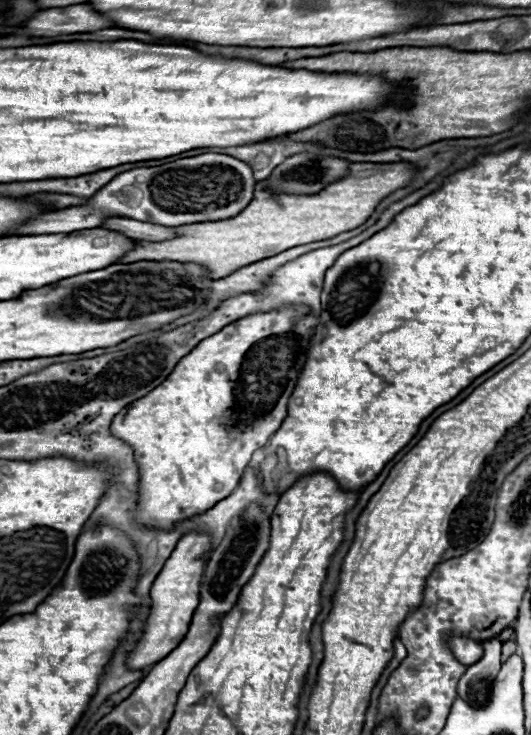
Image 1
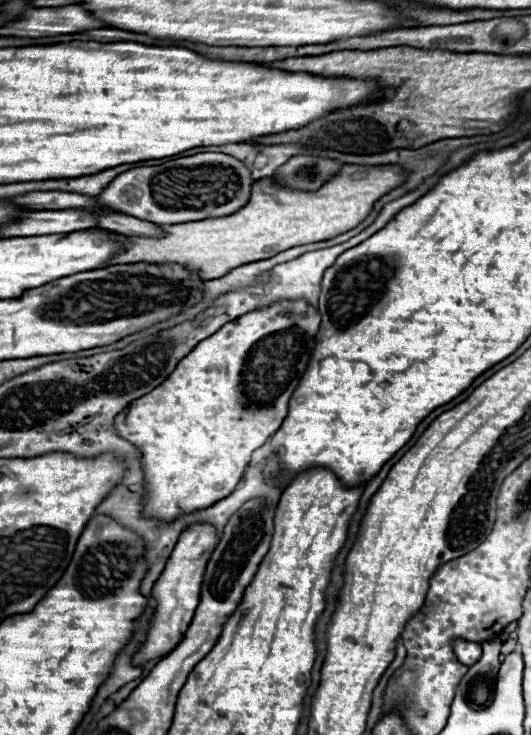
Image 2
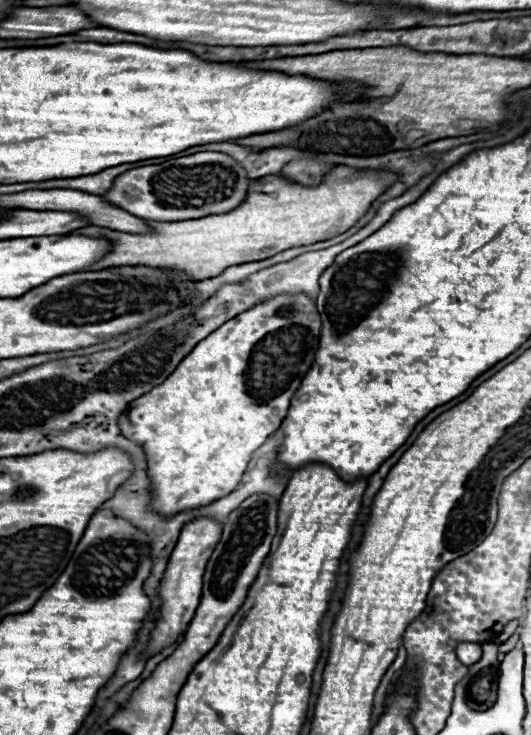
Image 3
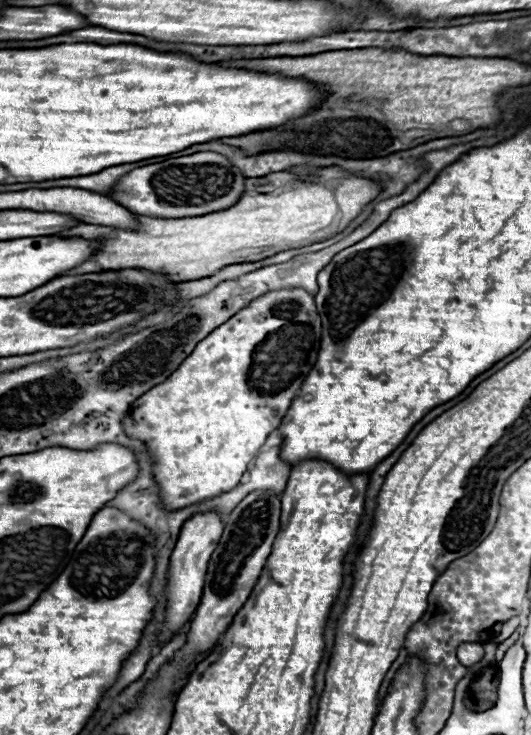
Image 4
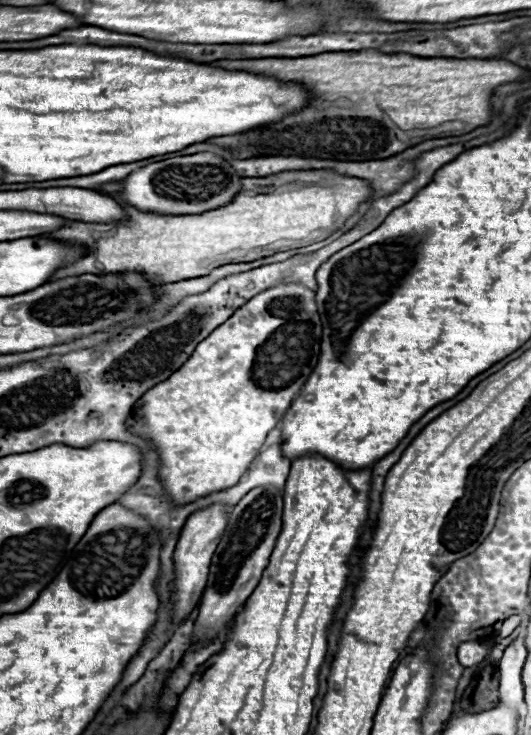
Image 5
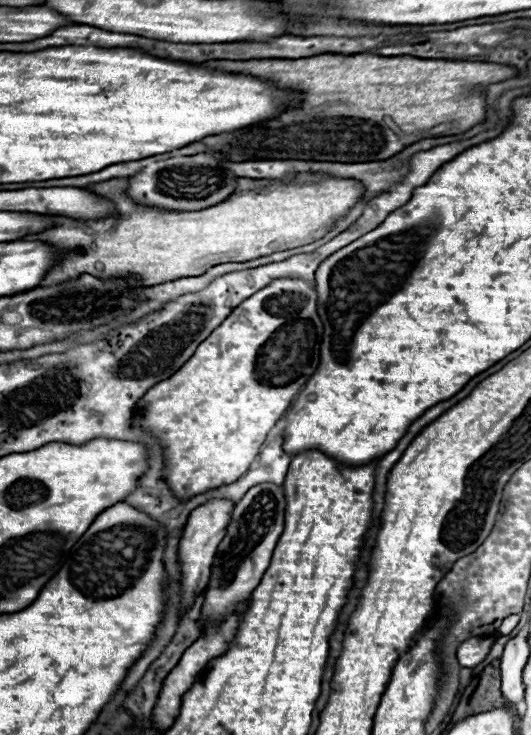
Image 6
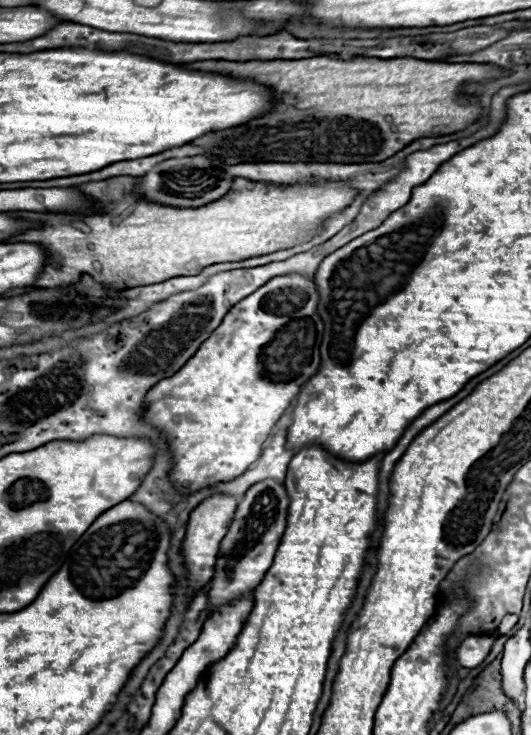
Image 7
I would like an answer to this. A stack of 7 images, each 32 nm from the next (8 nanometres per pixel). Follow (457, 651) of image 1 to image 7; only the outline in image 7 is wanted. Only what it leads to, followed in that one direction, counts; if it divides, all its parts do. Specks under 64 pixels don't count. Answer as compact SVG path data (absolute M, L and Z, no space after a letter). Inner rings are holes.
M472 635L462 640L456 650L456 660L462 668L476 668L488 656L496 637L490 635Z

